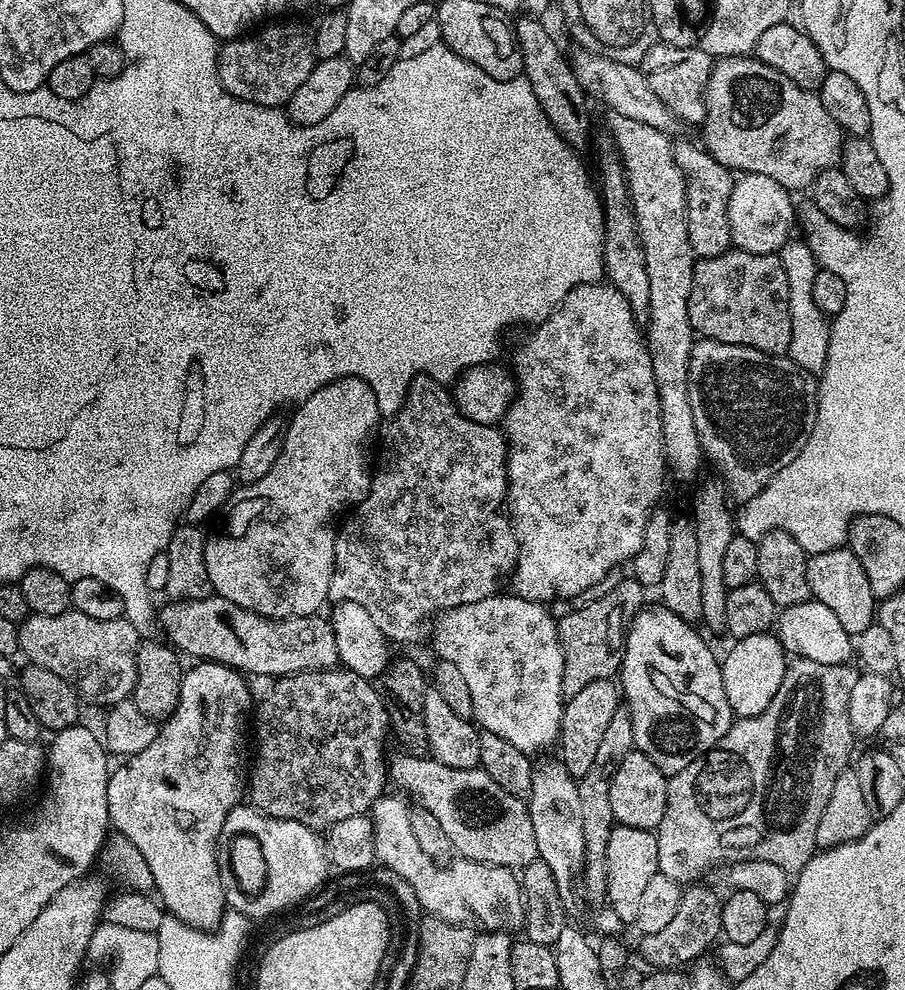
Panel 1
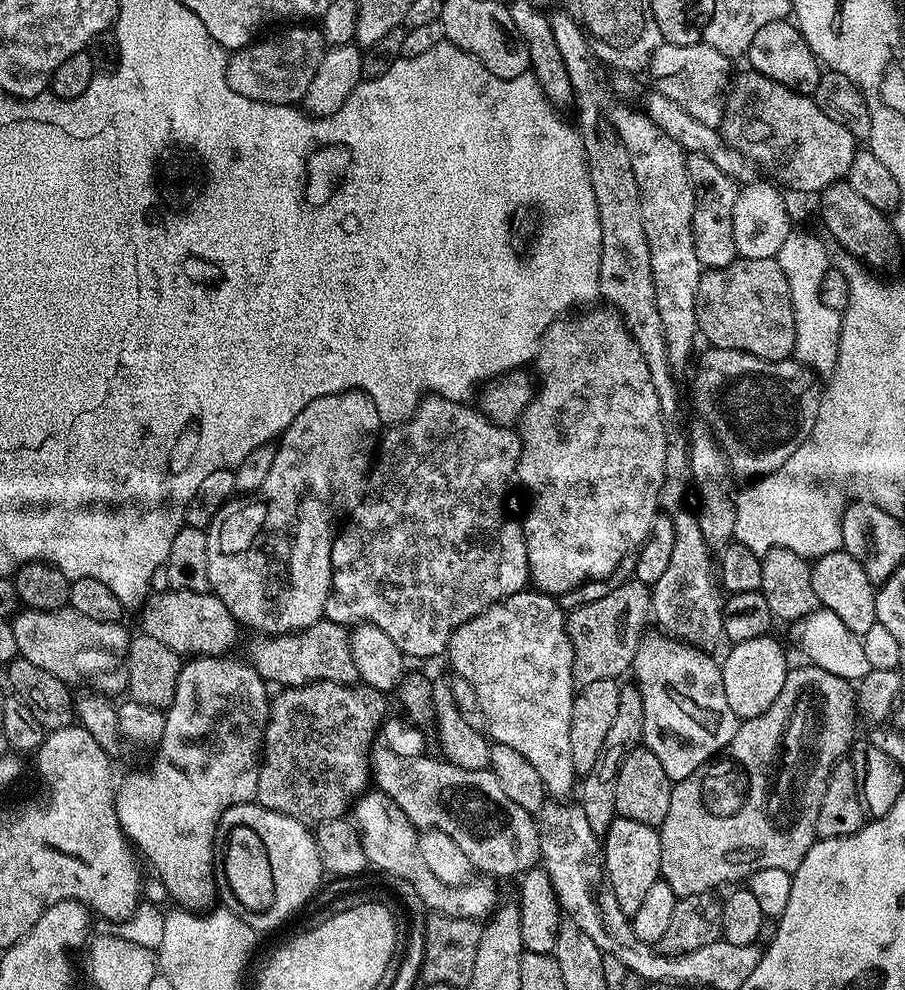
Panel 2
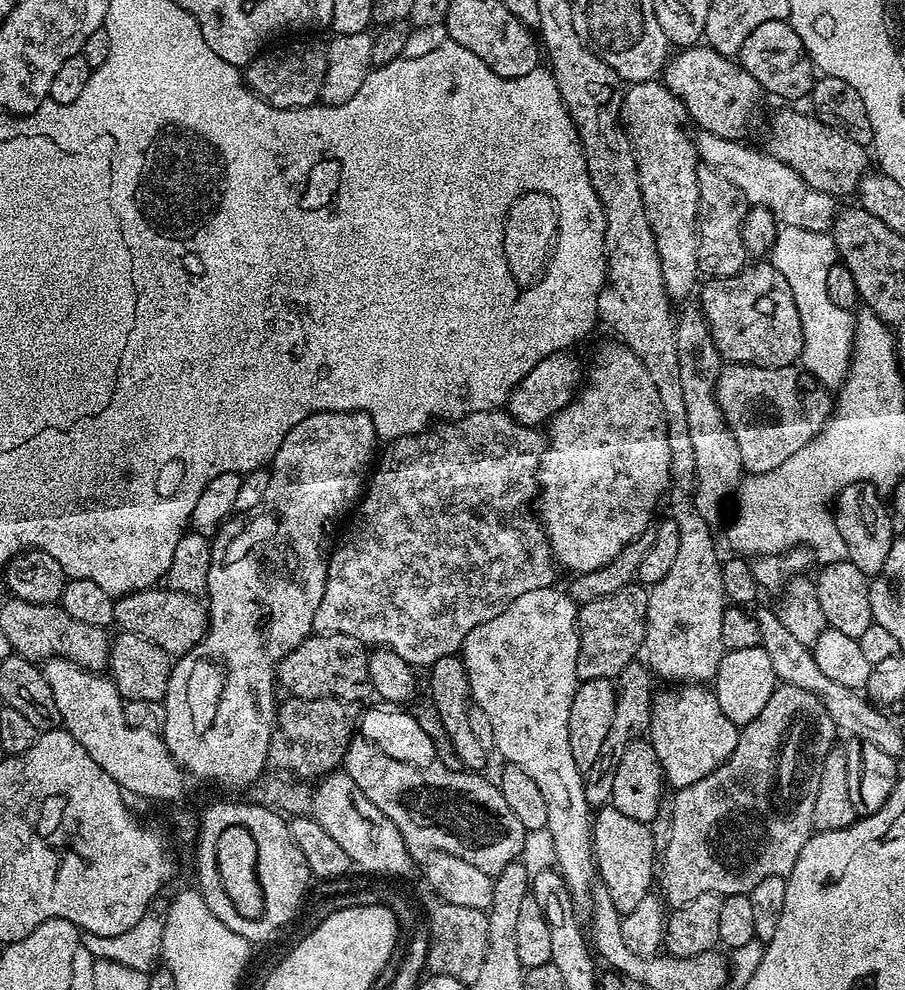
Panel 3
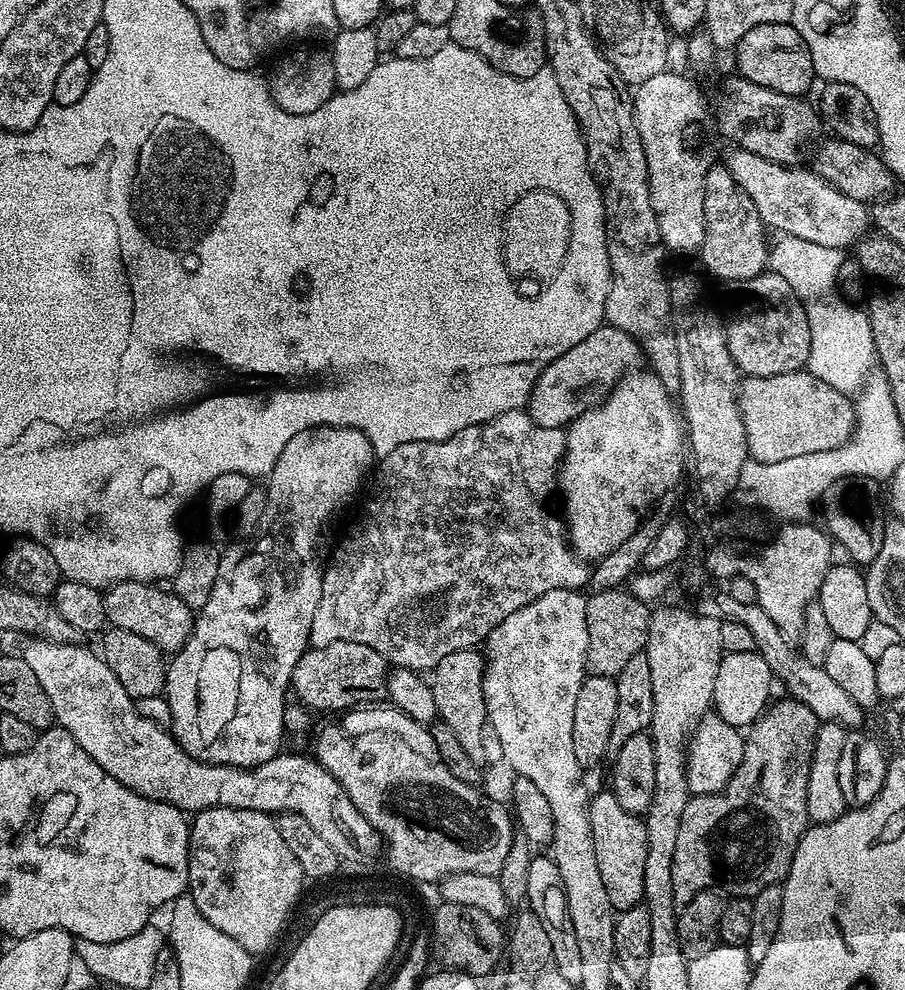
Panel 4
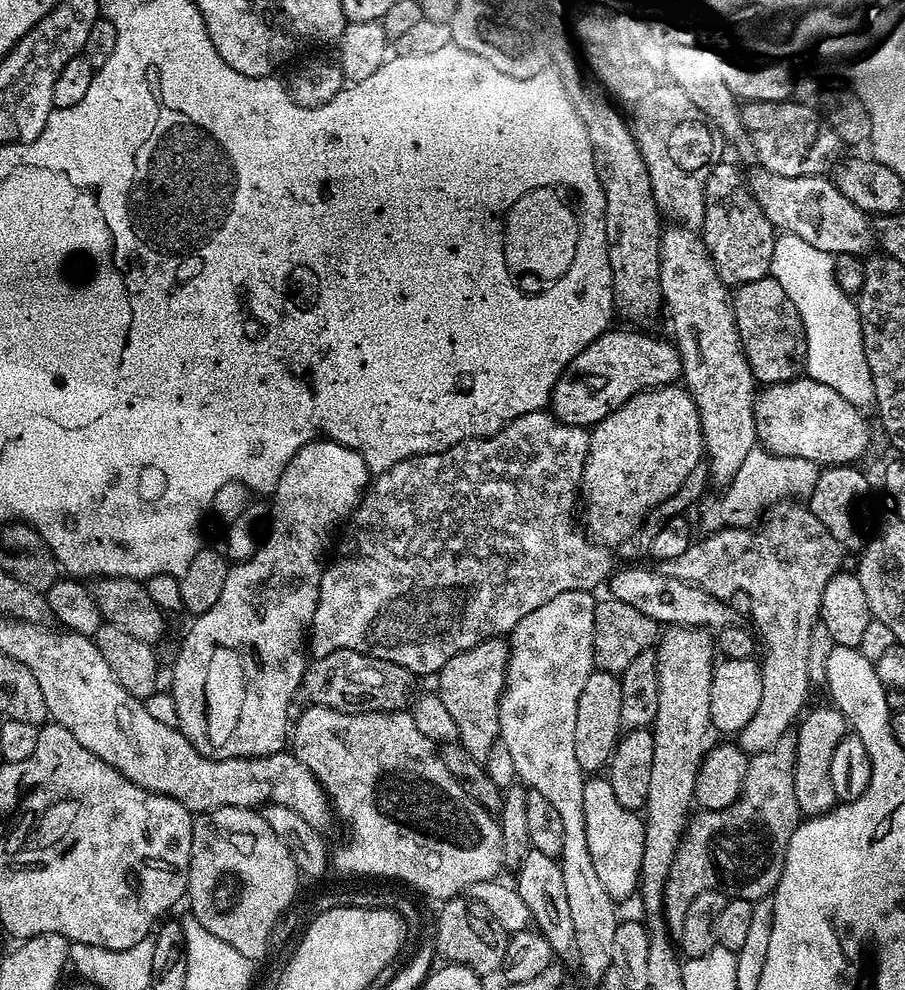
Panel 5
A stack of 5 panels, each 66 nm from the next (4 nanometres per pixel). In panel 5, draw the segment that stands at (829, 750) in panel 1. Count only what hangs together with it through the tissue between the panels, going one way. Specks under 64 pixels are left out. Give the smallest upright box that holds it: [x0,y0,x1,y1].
[664,738,802,933]

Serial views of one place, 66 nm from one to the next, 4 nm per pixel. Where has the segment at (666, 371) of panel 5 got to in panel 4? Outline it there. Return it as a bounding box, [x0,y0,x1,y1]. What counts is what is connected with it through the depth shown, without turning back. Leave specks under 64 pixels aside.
[526,322,642,429]

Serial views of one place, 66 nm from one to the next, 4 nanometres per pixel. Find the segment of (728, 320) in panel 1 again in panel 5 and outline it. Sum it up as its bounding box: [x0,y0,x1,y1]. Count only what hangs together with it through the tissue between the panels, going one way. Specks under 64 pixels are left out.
[732,278,808,385]

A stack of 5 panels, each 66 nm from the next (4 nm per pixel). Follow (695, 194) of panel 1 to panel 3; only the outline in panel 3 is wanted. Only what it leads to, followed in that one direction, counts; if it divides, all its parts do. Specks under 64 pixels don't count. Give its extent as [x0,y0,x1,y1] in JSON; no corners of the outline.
[696,163,750,277]

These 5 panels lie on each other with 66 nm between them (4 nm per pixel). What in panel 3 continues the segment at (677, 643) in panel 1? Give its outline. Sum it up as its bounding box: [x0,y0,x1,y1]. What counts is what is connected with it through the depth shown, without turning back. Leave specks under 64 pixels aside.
[646,682,740,790]

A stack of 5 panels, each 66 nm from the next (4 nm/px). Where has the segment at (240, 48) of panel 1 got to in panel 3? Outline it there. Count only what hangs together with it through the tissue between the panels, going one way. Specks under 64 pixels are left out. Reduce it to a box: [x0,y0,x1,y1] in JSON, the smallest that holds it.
[242,38,328,108]

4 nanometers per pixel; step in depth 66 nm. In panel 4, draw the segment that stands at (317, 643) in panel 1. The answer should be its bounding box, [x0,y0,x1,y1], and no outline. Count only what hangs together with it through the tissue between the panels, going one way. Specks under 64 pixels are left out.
[104,580,390,712]

